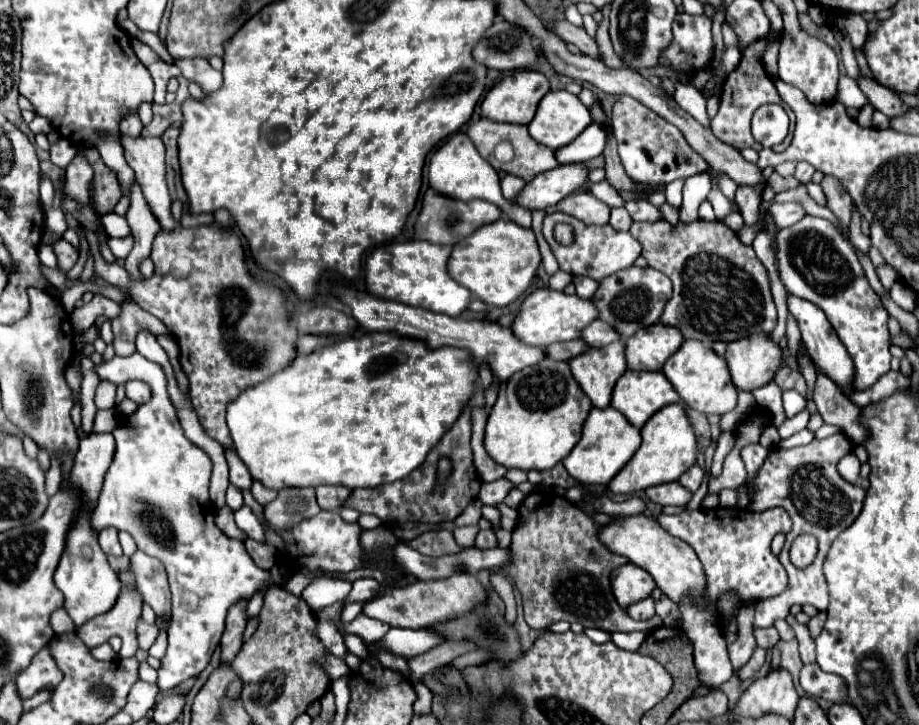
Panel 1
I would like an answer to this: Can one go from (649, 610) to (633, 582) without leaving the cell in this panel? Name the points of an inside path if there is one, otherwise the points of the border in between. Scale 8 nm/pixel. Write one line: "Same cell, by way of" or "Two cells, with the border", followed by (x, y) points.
Two cells, with the border (626, 609), (630, 608), (633, 604), (635, 604), (635, 602), (639, 602), (639, 600), (644, 600), (645, 598), (651, 597)

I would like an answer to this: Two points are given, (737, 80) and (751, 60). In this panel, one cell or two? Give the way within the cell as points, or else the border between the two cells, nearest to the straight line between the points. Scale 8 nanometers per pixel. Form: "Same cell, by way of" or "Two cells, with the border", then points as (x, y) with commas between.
Same cell, by way of (739, 76)

